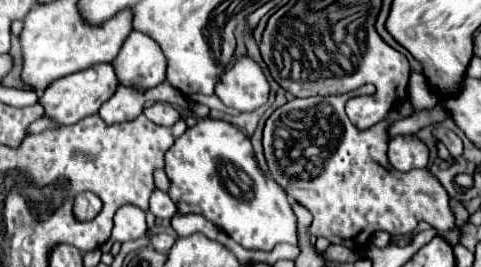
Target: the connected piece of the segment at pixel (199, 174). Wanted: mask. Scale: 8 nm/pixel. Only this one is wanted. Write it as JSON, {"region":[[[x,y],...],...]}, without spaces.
{"region":[[[207,117],[197,121],[197,125],[189,127],[165,153],[165,173],[171,181],[169,197],[177,205],[179,213],[203,215],[245,249],[271,251],[277,243],[298,245],[297,219],[291,211],[291,201],[287,199],[283,189],[259,169],[249,137],[245,137],[231,123]]]}

